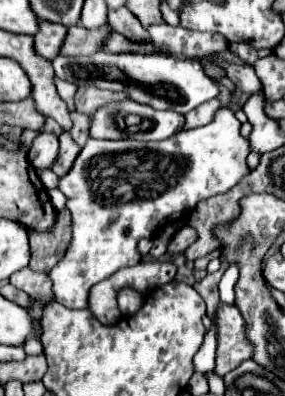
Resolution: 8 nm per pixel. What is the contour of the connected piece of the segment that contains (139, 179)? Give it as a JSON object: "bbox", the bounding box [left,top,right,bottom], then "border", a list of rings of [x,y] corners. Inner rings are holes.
{"bbox":[48,106,250,308],"border":[[[220,106],[210,124],[182,130],[162,142],[90,138],[78,154],[72,170],[60,178],[58,184],[58,188],[66,194],[66,206],[72,212],[72,244],[66,256],[48,274],[56,302],[66,308],[88,308],[88,292],[94,284],[102,282],[120,268],[136,266],[142,260],[136,250],[136,242],[140,238],[150,238],[156,226],[164,222],[174,222],[188,216],[198,202],[234,188],[246,174],[250,174],[246,162],[248,154],[250,142],[240,134],[240,122],[228,106]],[[60,278],[68,288],[60,288]]]}

